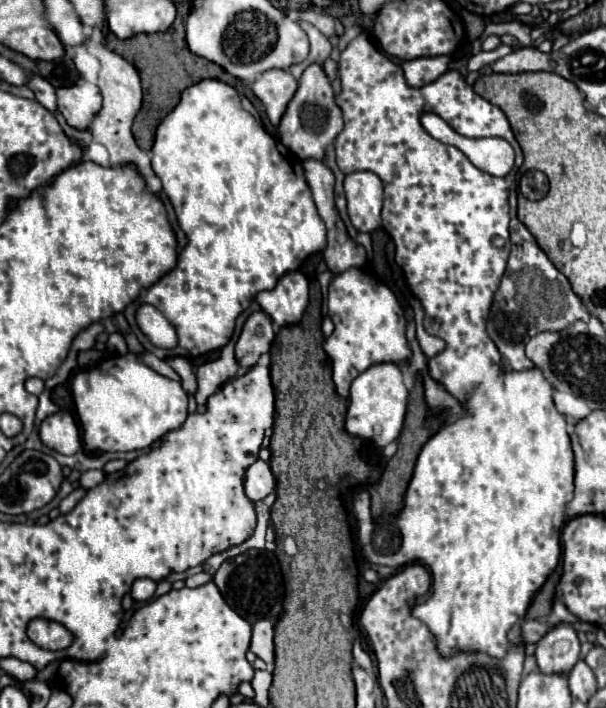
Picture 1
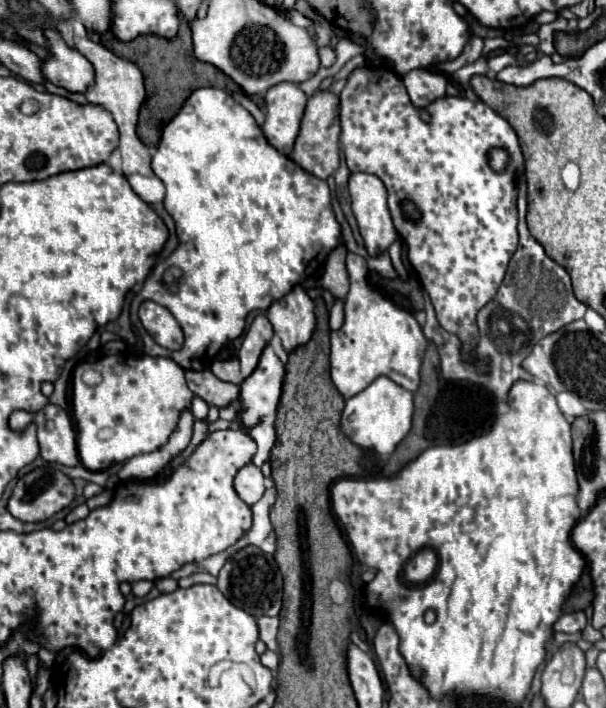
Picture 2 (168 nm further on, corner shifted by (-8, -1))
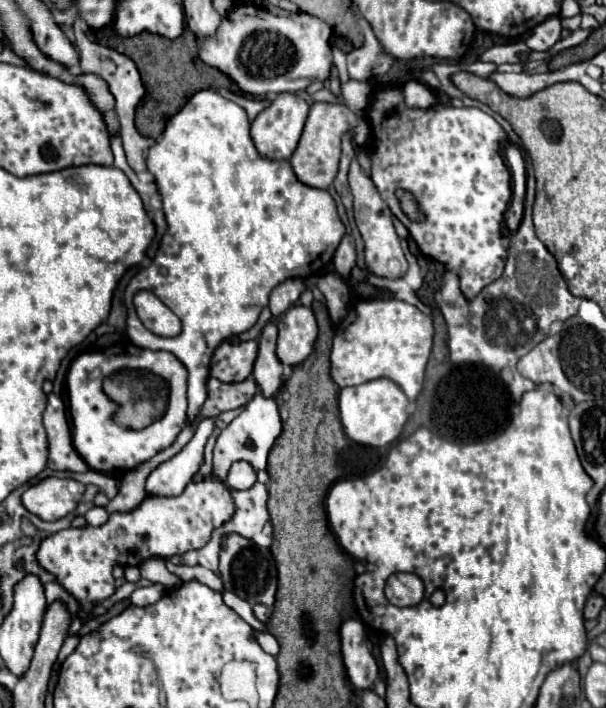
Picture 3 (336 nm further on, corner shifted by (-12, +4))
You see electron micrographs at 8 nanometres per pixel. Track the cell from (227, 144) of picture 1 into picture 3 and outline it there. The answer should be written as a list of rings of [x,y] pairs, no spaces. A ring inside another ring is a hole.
[[[212,89],[198,91],[174,117],[168,119],[162,139],[148,149],[146,165],[154,175],[162,197],[162,211],[168,229],[162,235],[162,243],[152,263],[146,269],[140,269],[126,287],[126,335],[138,347],[160,349],[176,355],[188,369],[188,419],[192,419],[208,399],[206,381],[214,349],[224,339],[248,331],[258,321],[274,287],[292,277],[310,277],[328,265],[346,229],[338,219],[336,203],[330,193],[300,185],[288,161],[260,157],[250,137],[246,111]],[[142,289],[152,291],[180,317],[182,333],[178,337],[144,339],[144,327],[130,327],[130,321],[140,325],[132,297]]]

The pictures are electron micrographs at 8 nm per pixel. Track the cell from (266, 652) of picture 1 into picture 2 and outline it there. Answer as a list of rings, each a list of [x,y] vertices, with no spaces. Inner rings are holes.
[[[260,616],[260,618],[258,618],[258,630],[260,630],[260,640],[266,644],[266,648],[272,650],[272,652],[276,652],[276,650],[278,650],[278,642],[276,642],[278,618]]]

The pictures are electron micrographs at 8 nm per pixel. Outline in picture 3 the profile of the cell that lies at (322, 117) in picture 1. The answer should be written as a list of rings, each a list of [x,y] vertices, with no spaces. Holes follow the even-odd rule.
[[[314,103],[310,107],[302,137],[298,141],[296,151],[290,157],[290,165],[294,175],[300,183],[314,187],[314,189],[328,189],[338,173],[338,161],[340,161],[340,139],[344,133],[354,131],[356,143],[368,147],[372,143],[372,129],[370,123],[360,119],[356,113],[352,113],[344,103]]]

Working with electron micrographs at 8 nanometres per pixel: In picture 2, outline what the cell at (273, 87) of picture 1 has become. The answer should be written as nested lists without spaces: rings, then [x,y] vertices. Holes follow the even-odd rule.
[[[280,82],[272,86],[264,98],[266,120],[262,124],[262,132],[276,150],[288,156],[292,152],[300,128],[300,118],[306,106],[306,94],[300,90],[298,84]]]

